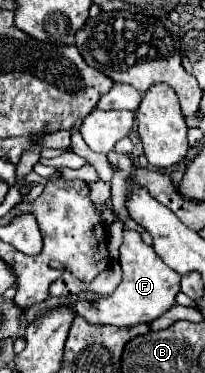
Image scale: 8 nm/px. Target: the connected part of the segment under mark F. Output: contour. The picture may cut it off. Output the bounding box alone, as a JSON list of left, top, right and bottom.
[76,230,180,326]

